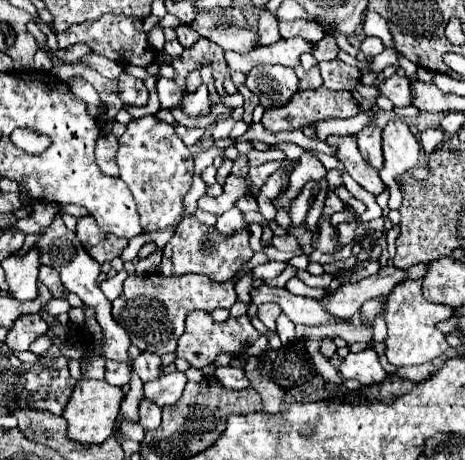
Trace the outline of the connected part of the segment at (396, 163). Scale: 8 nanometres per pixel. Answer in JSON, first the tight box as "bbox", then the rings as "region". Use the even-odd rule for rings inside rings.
{"bbox":[381,119,419,209],"region":[[[391,119],[383,127],[383,155],[385,165],[381,169],[381,179],[389,187],[389,209],[399,209],[401,191],[397,187],[399,173],[407,173],[419,163],[419,141],[411,133],[409,125],[401,119]]]}

